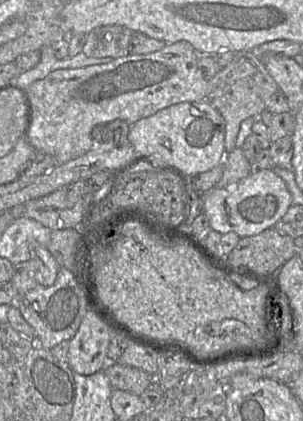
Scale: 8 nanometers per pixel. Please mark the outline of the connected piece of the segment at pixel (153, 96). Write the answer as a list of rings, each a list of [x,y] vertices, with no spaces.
[[[178,41],[166,44],[153,53],[127,55],[107,64],[55,70],[33,82],[27,89],[20,87],[26,105],[26,137],[36,152],[49,154],[56,160],[56,164],[63,164],[91,149],[91,131],[97,124],[122,120],[132,125],[171,105],[206,100],[208,79],[198,66],[199,58],[200,54],[189,42]]]

